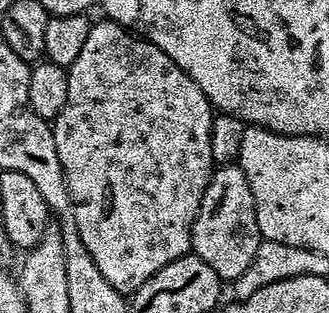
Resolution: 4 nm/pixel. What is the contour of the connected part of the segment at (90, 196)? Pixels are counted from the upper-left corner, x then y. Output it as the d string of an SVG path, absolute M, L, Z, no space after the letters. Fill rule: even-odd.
M99 21L92 22L90 36L86 36L86 45L82 52L78 52L78 60L74 60L74 64L67 67L70 92L66 92L66 104L60 115L51 123L51 128L54 148L58 148L58 160L64 169L64 179L70 192L71 211L74 224L78 224L78 236L82 236L86 252L90 252L94 264L98 264L98 272L102 272L102 276L106 276L106 280L114 284L119 294L131 296L138 288L142 288L142 284L146 284L146 280L150 280L150 276L154 276L159 270L166 268L166 264L191 251L192 225L198 216L202 196L210 184L214 169L210 152L210 128L214 107L202 92L202 88L198 88L198 84L194 84L194 80L190 80L190 76L186 76L186 72L182 72L182 68L178 68L178 64L174 64L174 60L170 60L170 56L162 52L162 48L158 48L141 35L133 34L131 30L119 26L116 22Z

